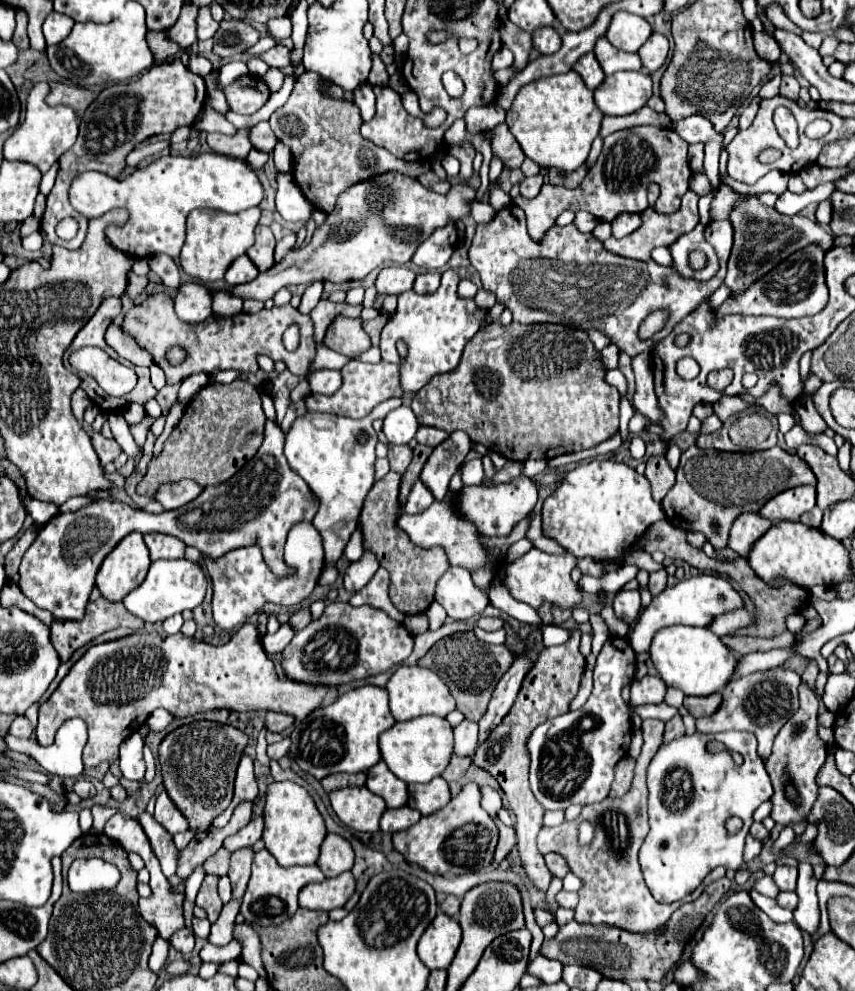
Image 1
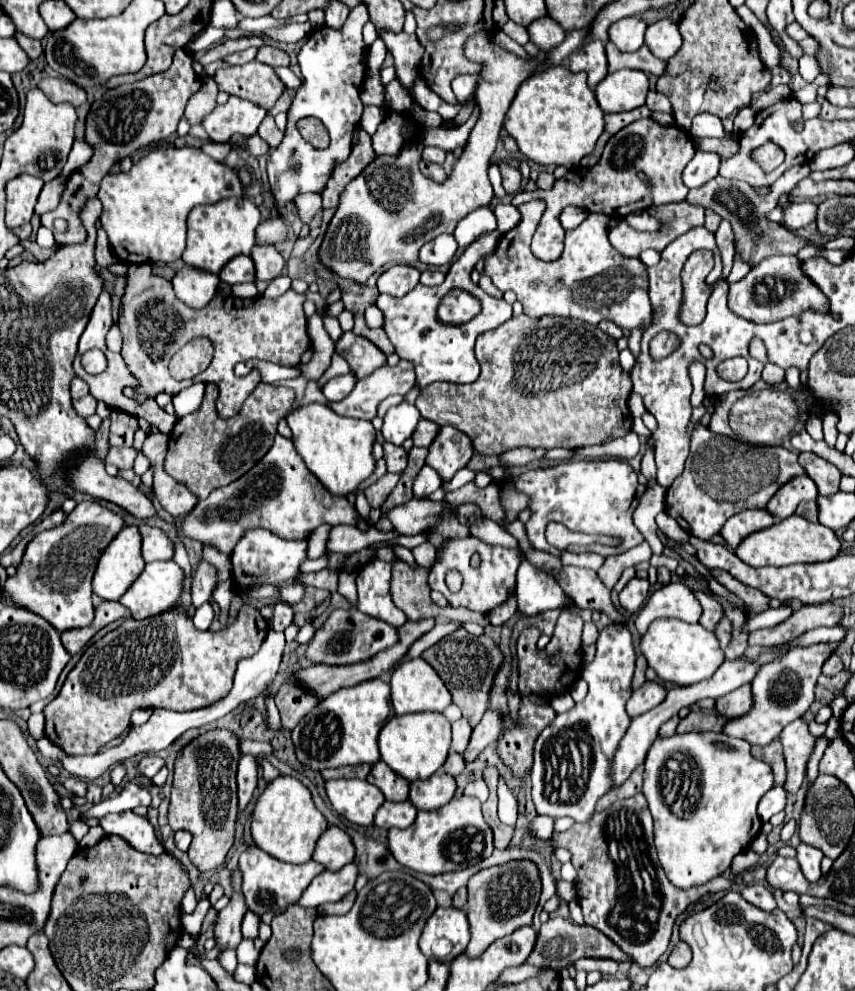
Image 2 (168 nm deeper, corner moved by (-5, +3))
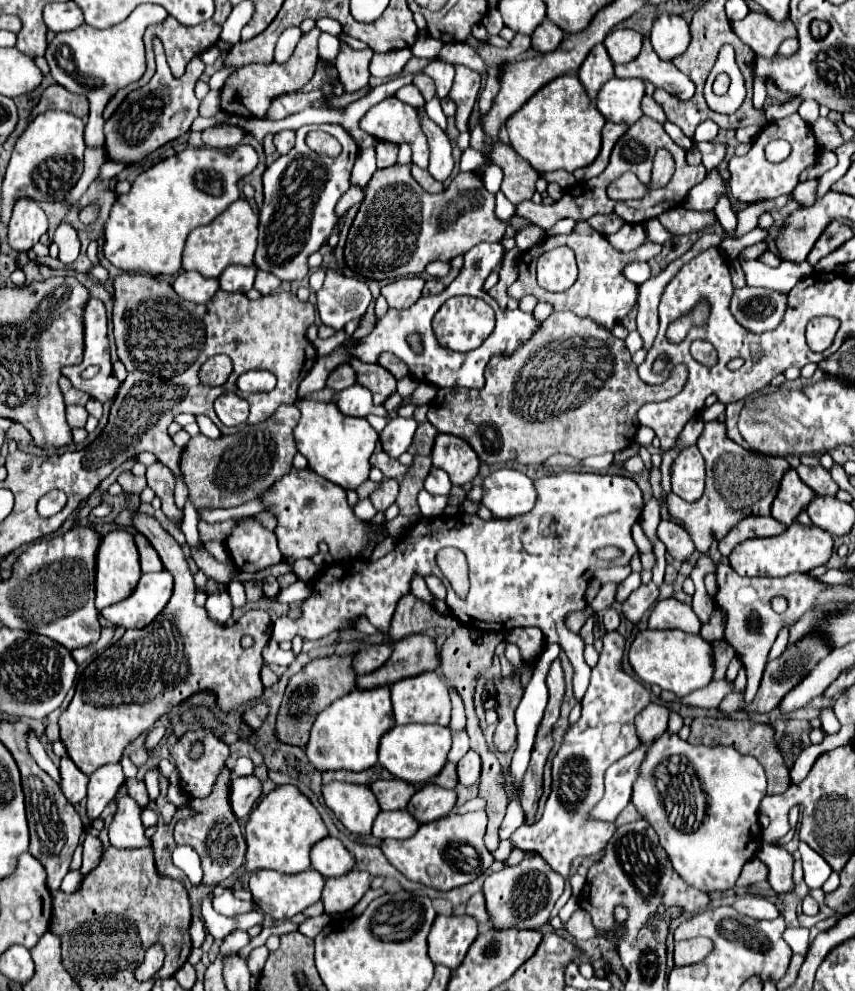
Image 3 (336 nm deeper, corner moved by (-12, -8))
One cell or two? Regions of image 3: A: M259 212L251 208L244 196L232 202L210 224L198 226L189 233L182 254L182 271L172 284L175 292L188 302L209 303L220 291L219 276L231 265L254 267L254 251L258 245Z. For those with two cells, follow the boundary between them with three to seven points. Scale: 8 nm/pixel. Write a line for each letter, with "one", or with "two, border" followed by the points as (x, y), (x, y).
A: two, border (182, 271), (194, 270), (205, 277), (218, 278)

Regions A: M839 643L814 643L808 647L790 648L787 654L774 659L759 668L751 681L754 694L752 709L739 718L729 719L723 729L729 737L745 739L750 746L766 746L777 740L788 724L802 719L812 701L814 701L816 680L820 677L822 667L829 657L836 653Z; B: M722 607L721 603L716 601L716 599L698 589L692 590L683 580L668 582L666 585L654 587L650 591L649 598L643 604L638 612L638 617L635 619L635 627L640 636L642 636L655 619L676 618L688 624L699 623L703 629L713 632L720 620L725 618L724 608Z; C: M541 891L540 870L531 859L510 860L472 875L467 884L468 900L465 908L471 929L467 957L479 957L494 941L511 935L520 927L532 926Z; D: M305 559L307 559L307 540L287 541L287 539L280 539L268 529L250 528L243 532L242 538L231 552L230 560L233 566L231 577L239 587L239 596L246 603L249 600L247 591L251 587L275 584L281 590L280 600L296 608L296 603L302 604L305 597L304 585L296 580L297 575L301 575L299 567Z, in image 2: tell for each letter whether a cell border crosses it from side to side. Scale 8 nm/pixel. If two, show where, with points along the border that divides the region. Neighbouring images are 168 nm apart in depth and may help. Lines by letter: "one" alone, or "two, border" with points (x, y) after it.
A: one
B: two, border (693, 590), (692, 594), (701, 607), (698, 622)
C: one
D: one

